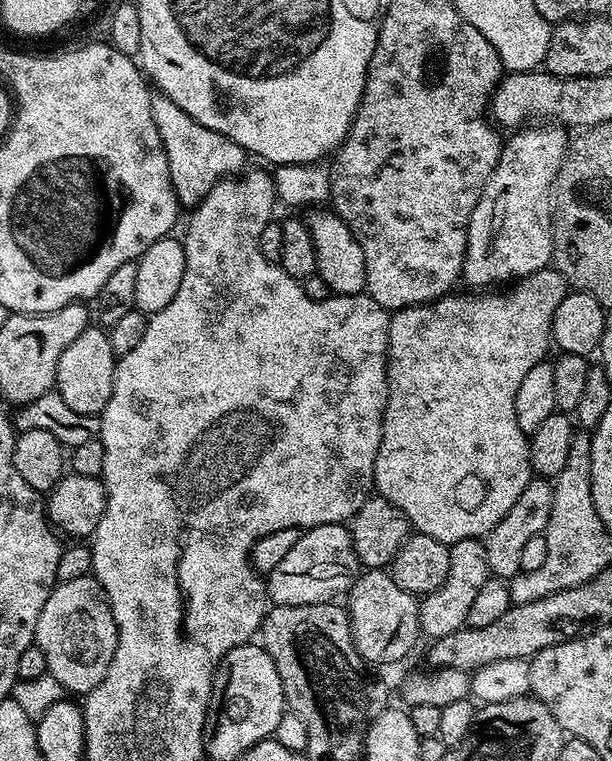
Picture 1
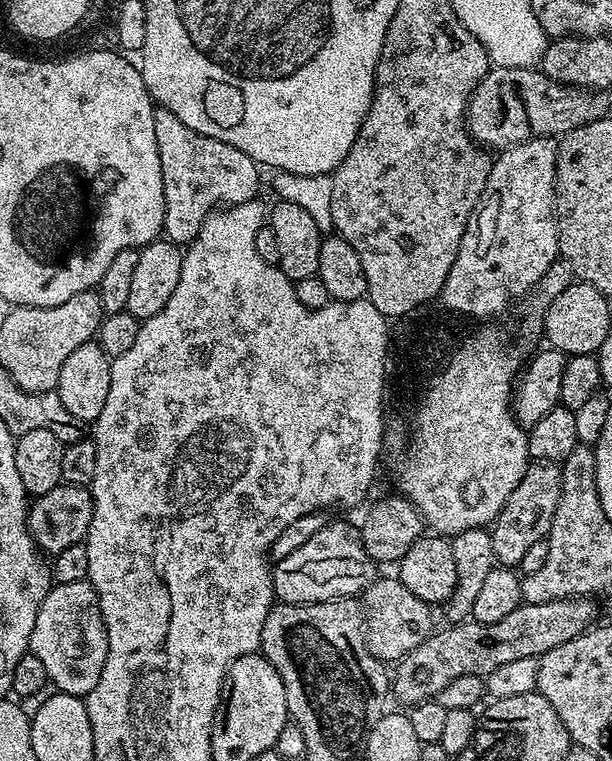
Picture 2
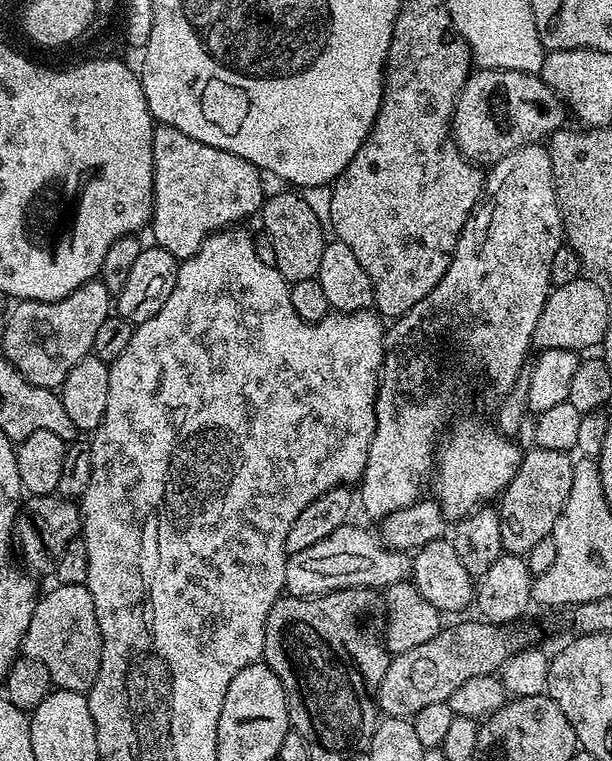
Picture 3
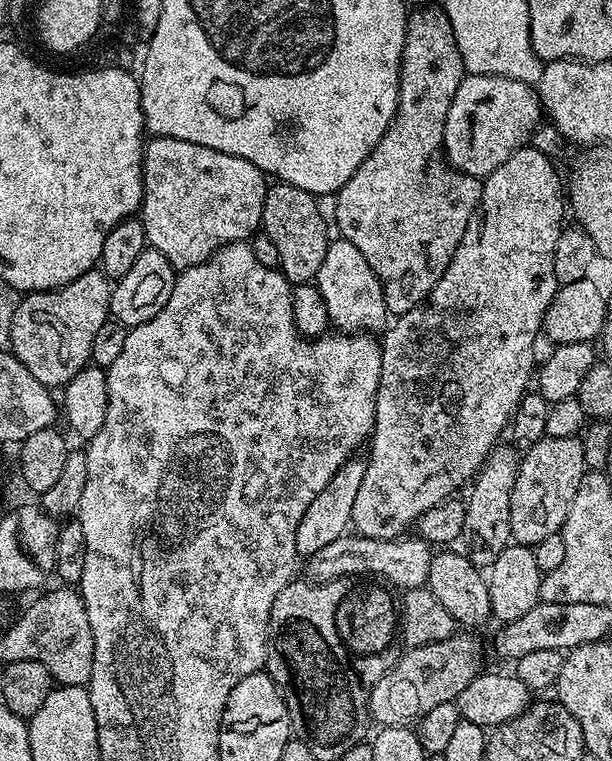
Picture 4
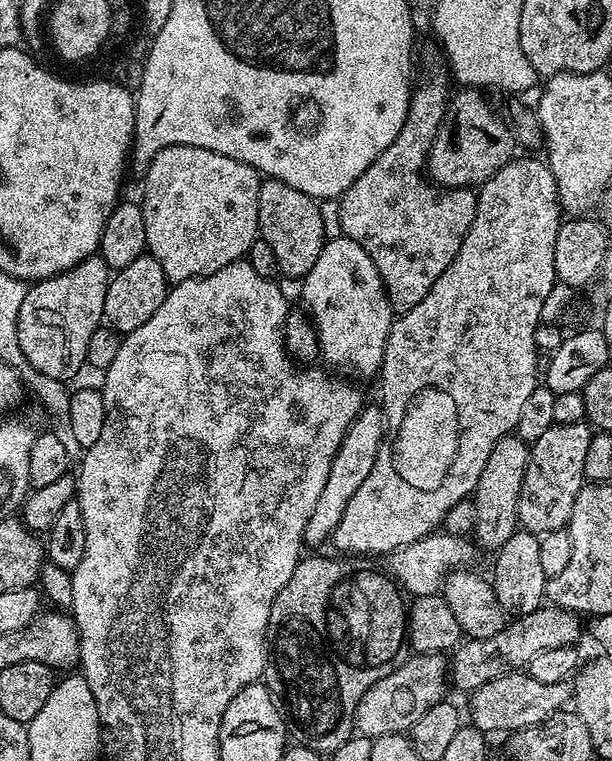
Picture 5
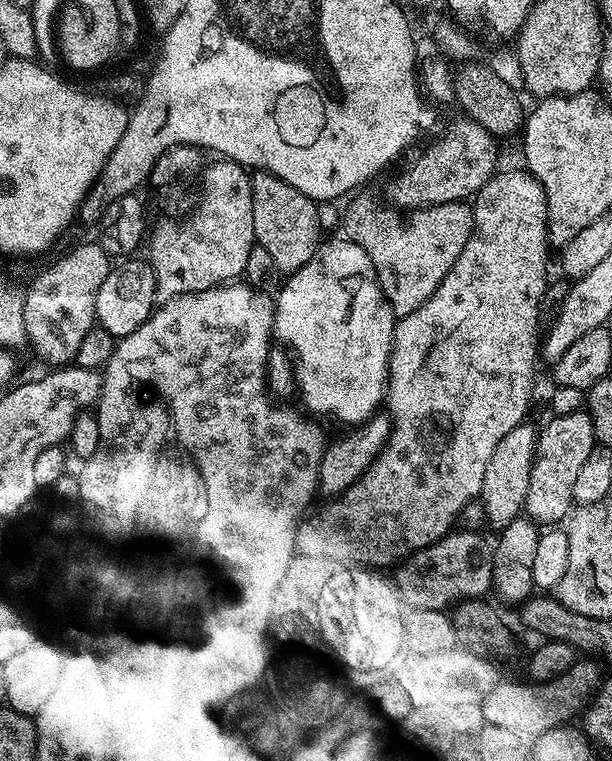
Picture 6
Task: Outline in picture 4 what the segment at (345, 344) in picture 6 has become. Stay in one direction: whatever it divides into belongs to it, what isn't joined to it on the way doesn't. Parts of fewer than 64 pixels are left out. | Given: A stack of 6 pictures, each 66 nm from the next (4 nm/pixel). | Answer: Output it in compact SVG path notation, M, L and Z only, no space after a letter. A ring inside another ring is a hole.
M343 238L333 239L326 250L326 258L322 258L322 270L318 270L314 283L326 302L328 323L333 329L344 334L376 334L385 327L390 313L384 301L384 287L374 270L370 270L366 258L362 258L358 246Z

